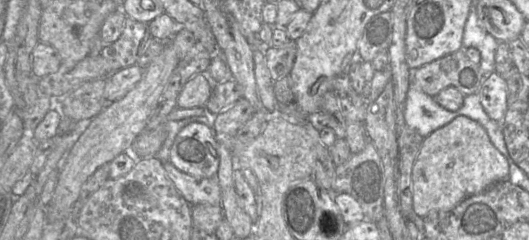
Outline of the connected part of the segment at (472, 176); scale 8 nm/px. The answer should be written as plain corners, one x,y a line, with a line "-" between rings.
458,116
424,138
412,168
413,212
425,217
431,211
447,211
469,196
508,180
508,160
495,148
477,121

